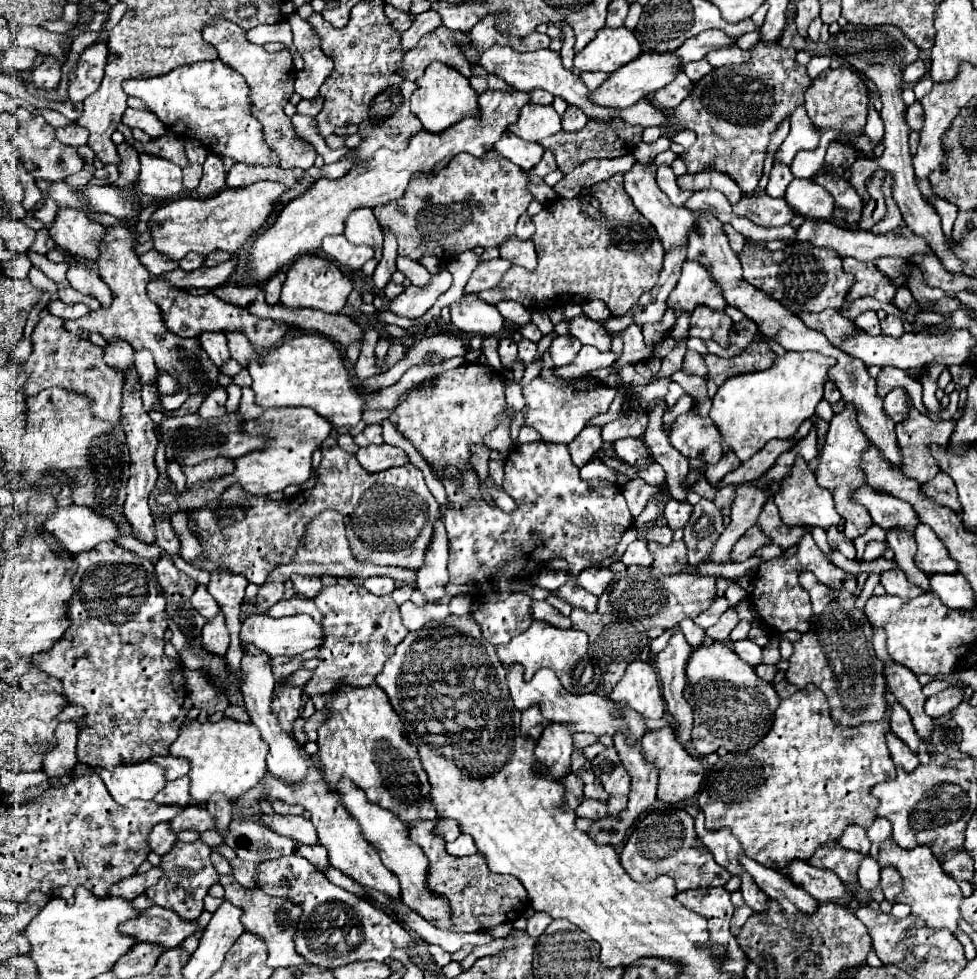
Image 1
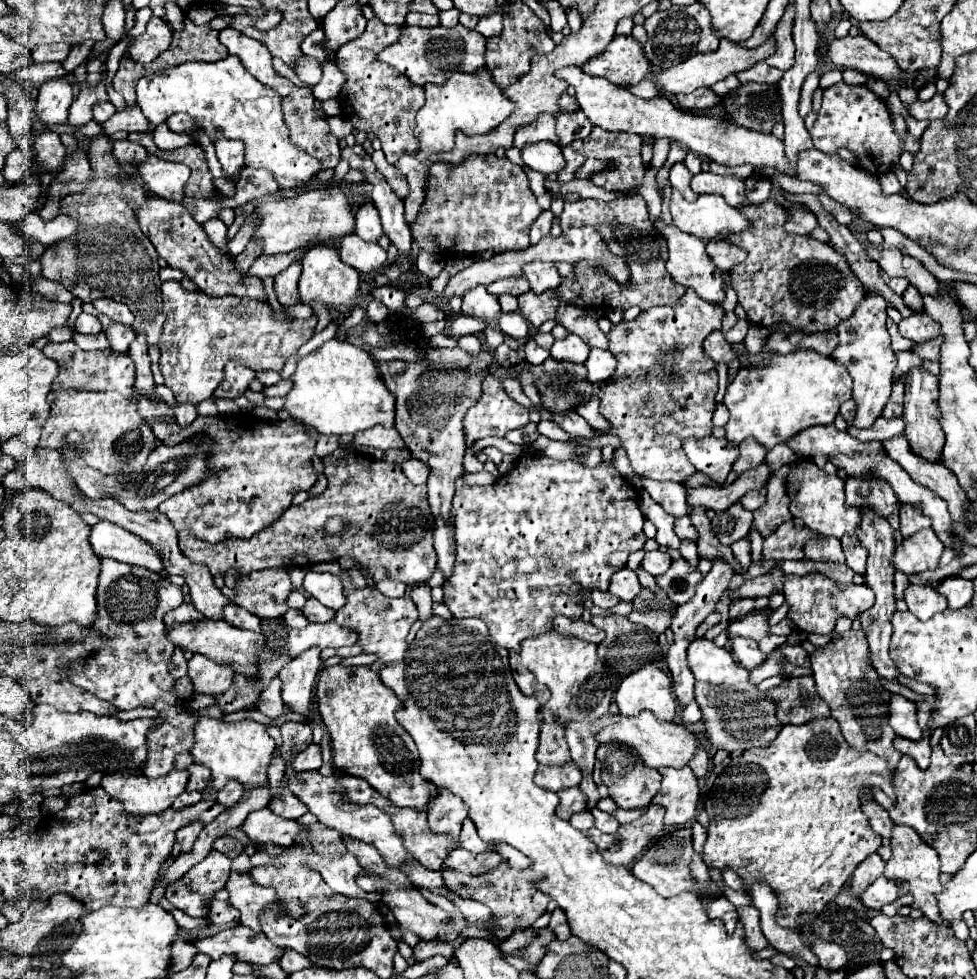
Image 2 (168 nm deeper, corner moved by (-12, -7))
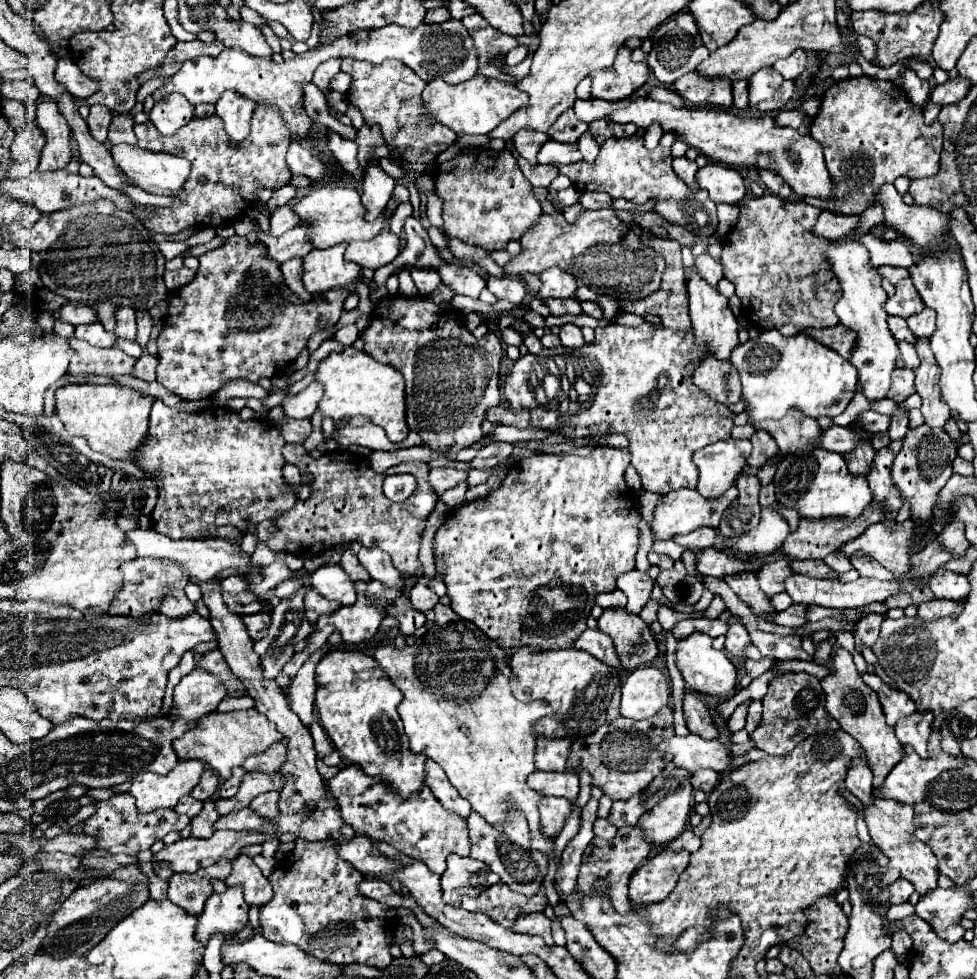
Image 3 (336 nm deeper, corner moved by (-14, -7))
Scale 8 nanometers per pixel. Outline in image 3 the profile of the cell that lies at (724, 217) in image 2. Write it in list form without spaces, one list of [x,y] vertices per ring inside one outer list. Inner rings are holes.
[[[631,136],[631,138],[609,138],[607,142],[601,144],[601,150],[599,150],[599,156],[593,164],[587,164],[587,162],[575,162],[571,166],[557,166],[561,174],[569,176],[573,186],[577,186],[577,190],[597,190],[597,192],[607,192],[611,198],[627,198],[635,204],[643,204],[647,202],[649,198],[655,198],[657,204],[655,204],[655,210],[669,222],[677,224],[677,226],[683,226],[683,228],[689,228],[693,234],[697,236],[711,236],[715,234],[717,230],[717,212],[715,212],[715,202],[709,198],[707,190],[691,190],[685,186],[685,182],[681,182],[677,178],[677,174],[673,172],[671,168],[671,160],[669,160],[671,152],[669,148],[661,148],[657,146],[655,150],[647,150],[643,146],[643,138],[637,138],[637,136]]]

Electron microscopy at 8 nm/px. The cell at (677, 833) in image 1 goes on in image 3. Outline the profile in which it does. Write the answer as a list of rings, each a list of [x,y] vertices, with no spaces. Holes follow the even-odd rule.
[[[663,850],[657,856],[649,858],[633,876],[629,882],[629,898],[633,902],[661,902],[665,900],[671,890],[675,888],[679,874],[689,864],[689,852],[687,850]]]

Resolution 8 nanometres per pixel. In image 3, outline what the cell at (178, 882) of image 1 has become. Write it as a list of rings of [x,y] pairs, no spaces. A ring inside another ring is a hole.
[[[221,858],[217,864],[201,868],[197,872],[193,872],[193,874],[189,874],[189,872],[173,874],[171,880],[169,880],[167,898],[173,904],[185,908],[185,912],[189,916],[199,916],[203,912],[205,900],[213,894],[211,880],[213,878],[225,880],[231,874],[231,868],[233,868],[231,860]]]

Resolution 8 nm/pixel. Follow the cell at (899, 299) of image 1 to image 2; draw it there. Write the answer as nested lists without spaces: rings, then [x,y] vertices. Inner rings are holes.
[[[909,286],[901,298],[903,298],[903,302],[905,302],[905,306],[909,310],[913,310],[913,312],[923,310],[923,298],[921,298],[921,294],[919,294],[919,290],[915,286]]]

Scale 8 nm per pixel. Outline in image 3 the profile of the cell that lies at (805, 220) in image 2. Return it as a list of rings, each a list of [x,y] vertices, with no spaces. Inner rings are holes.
[[[823,210],[815,222],[815,226],[811,228],[811,232],[815,236],[823,236],[827,240],[837,240],[843,234],[853,232],[853,228],[857,226],[859,216],[855,218],[843,218],[843,214],[831,214],[829,210]]]

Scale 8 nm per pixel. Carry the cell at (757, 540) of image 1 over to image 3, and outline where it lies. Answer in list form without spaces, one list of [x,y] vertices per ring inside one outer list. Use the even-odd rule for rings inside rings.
[[[865,510],[855,522],[807,522],[807,518],[803,518],[797,530],[785,538],[779,552],[791,560],[825,558],[831,550],[863,534],[877,520],[879,514],[875,514],[875,510]]]

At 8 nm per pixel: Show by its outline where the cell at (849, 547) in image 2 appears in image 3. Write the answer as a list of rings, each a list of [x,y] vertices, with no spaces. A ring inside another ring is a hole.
[[[853,554],[851,556],[851,566],[861,574],[861,576],[867,576],[867,578],[877,578],[877,580],[883,580],[883,578],[893,578],[893,574],[889,570],[885,570],[883,566],[879,566],[879,562],[875,562],[875,558],[867,556],[867,554]]]

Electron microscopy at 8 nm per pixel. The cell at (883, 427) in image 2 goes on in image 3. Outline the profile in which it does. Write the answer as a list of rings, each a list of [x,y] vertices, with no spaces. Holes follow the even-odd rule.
[[[831,426],[823,434],[823,448],[831,450],[831,452],[837,452],[837,454],[847,454],[849,450],[853,450],[861,442],[861,438],[863,436],[855,430],[851,430],[849,426],[847,428]]]

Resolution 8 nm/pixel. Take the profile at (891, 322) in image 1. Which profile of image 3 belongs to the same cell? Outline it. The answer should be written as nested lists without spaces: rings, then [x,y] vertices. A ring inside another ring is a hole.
[[[925,308],[919,314],[907,318],[907,326],[911,328],[915,338],[931,338],[931,334],[935,332],[935,312],[931,308]]]

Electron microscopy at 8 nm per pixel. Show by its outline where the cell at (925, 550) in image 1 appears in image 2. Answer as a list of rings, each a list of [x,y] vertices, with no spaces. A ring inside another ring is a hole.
[[[933,528],[919,530],[917,534],[903,538],[893,552],[893,568],[905,574],[919,574],[935,570],[943,554],[943,542],[935,536]]]

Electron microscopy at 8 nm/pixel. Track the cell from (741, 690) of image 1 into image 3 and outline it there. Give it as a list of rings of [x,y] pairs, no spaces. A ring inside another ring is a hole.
[[[695,632],[687,638],[683,638],[677,644],[677,668],[681,670],[685,684],[701,694],[717,696],[717,698],[731,698],[737,692],[737,670],[733,662],[725,656],[723,650],[713,648],[713,638],[701,632]]]

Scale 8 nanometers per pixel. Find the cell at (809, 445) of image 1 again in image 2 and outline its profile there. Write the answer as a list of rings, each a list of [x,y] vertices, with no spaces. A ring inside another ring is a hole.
[[[783,466],[781,470],[773,472],[769,476],[767,484],[767,502],[755,510],[755,520],[753,520],[753,530],[757,530],[763,538],[773,534],[783,522],[791,520],[789,512],[789,496],[785,492],[785,476],[789,474],[789,466]]]

